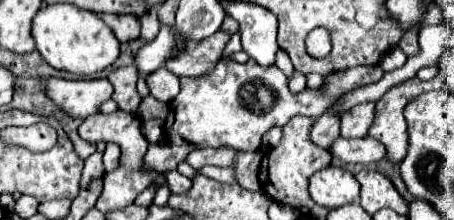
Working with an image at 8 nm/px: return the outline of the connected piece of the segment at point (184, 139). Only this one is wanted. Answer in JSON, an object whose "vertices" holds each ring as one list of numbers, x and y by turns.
{"vertices":[[221,59,221,61,217,61,217,67,213,71,209,71,209,75,201,75,197,79,189,79,189,77,179,79,181,91,175,97,175,101,169,103,171,113,167,115,167,121,165,121,165,141,167,143,149,145,149,149,143,157,143,171,157,171,159,175,163,175,169,169,175,169,189,151,201,149,201,147,215,147,215,149,233,147,237,151,255,151,255,149,259,149,261,137,269,127,285,125,295,115,307,115,311,119,317,119,319,115,323,115,327,111,329,103,333,103,333,99,337,99,337,95,343,95,345,91,353,91,357,87,375,83,381,77,383,77,383,71,377,65,349,67,345,71,333,71,333,75,325,75,323,85,317,87,317,91,305,87,303,91,293,93,287,85,287,77,283,75,283,71,277,65,261,67,259,63,253,63,253,59,249,59,247,63,235,63,231,59]]}

